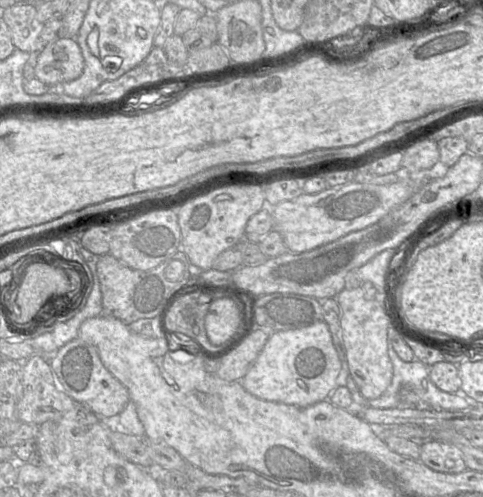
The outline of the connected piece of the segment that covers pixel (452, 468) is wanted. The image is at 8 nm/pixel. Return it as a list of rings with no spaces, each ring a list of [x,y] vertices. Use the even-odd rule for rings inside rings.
[[[439,440],[420,442],[420,461],[437,472],[457,474],[467,469],[461,452]]]

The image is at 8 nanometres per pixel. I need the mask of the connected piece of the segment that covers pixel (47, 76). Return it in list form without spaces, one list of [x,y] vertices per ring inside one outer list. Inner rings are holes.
[[[62,38],[45,45],[35,54],[35,77],[50,87],[79,78],[84,57],[75,38]]]

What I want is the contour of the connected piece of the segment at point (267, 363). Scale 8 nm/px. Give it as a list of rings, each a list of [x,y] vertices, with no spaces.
[[[318,321],[303,328],[272,333],[241,383],[261,400],[306,407],[327,399],[337,386],[340,370],[341,361],[328,325]]]

